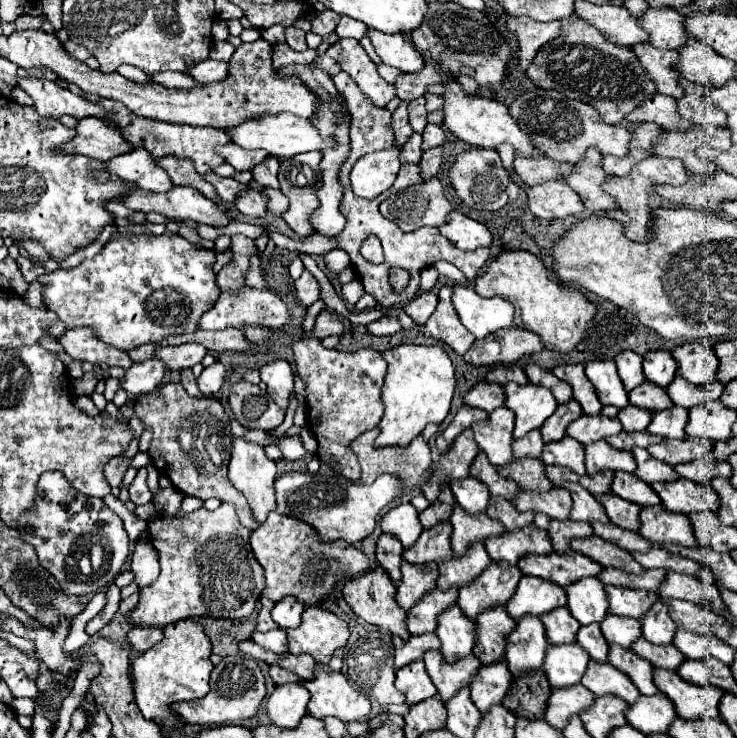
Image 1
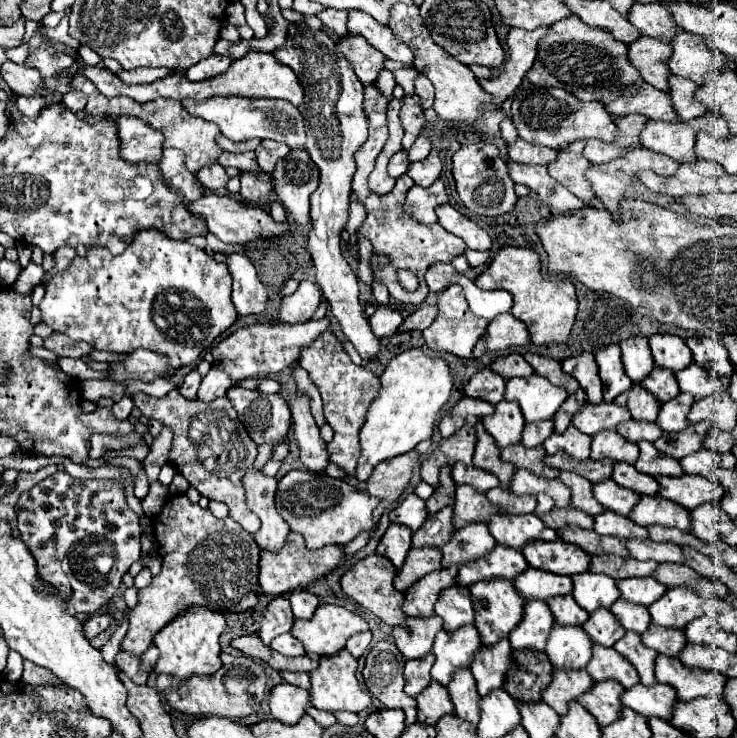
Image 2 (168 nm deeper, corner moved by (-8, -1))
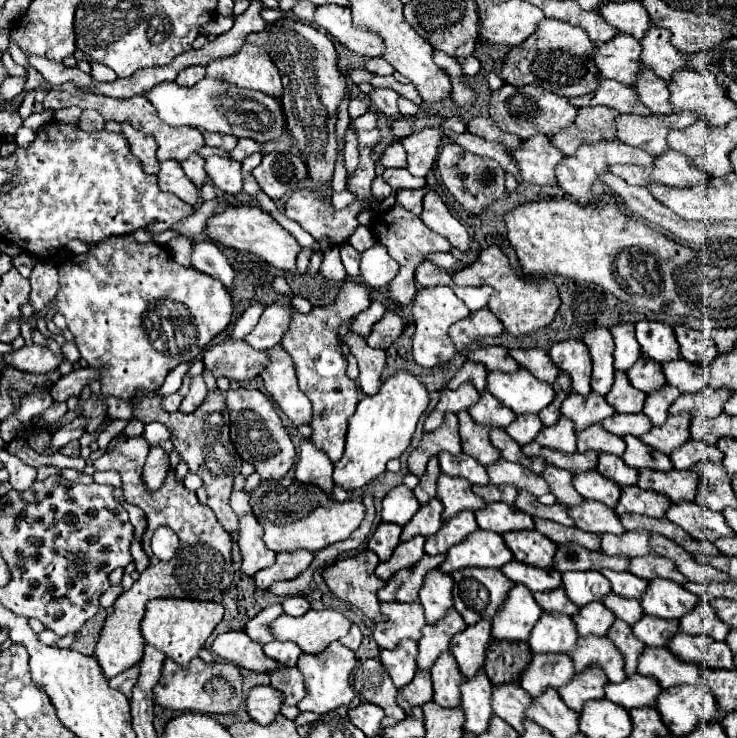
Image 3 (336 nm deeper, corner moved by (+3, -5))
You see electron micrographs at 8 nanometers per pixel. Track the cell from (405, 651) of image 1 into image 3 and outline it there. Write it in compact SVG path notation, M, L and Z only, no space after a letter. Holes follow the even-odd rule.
M381 602L381 612L387 620L377 622L373 628L373 638L379 648L395 648L395 644L399 644L399 640L403 638L421 638L425 616L419 602Z

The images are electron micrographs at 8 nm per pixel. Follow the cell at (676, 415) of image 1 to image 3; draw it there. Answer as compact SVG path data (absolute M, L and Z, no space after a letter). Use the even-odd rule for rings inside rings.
M665 384L663 388L655 390L655 392L649 392L647 394L647 400L645 400L645 406L643 406L643 412L649 416L649 420L655 424L655 426L661 426L665 420L667 420L667 410L669 406L677 400L681 392L677 388L673 388L671 384Z

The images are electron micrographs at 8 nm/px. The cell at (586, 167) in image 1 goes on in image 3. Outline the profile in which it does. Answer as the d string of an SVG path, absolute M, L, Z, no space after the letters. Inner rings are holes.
M535 134L529 140L523 140L515 150L505 150L517 162L525 182L539 186L555 184L555 166L563 158L563 152L557 150L545 134Z

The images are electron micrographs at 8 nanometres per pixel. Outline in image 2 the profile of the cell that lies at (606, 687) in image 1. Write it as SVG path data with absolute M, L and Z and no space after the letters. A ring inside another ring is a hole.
M598 644L592 650L592 660L588 662L586 672L594 682L616 680L624 688L634 688L640 682L636 668L624 660L624 656L620 656L614 648L598 648Z

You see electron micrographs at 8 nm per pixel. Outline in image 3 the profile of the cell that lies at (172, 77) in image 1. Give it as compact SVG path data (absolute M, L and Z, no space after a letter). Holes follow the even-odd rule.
M33 54L27 56L27 60L29 60L29 66L35 68L37 72L41 72L49 84L65 84L69 80L73 80L75 84L91 84L93 82L93 78L89 74L81 72L79 68L67 68L61 62L51 62L51 60L47 62Z

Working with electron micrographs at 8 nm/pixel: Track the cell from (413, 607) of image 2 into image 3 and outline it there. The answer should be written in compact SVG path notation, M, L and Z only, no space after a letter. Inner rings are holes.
M425 554L417 564L409 568L401 568L401 572L393 574L387 584L377 592L377 598L381 602L415 602L417 592L433 568L437 568L445 560L445 554L429 556Z

